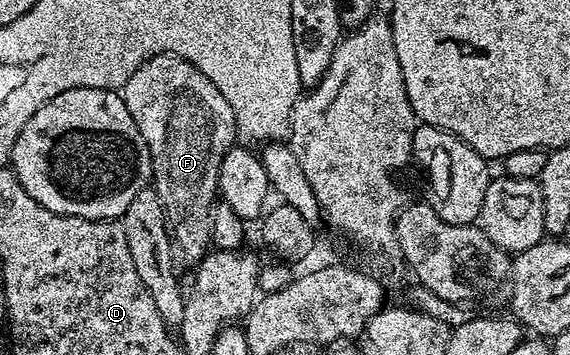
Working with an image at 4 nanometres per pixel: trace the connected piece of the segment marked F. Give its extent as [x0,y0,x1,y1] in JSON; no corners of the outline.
[120,55,238,265]

